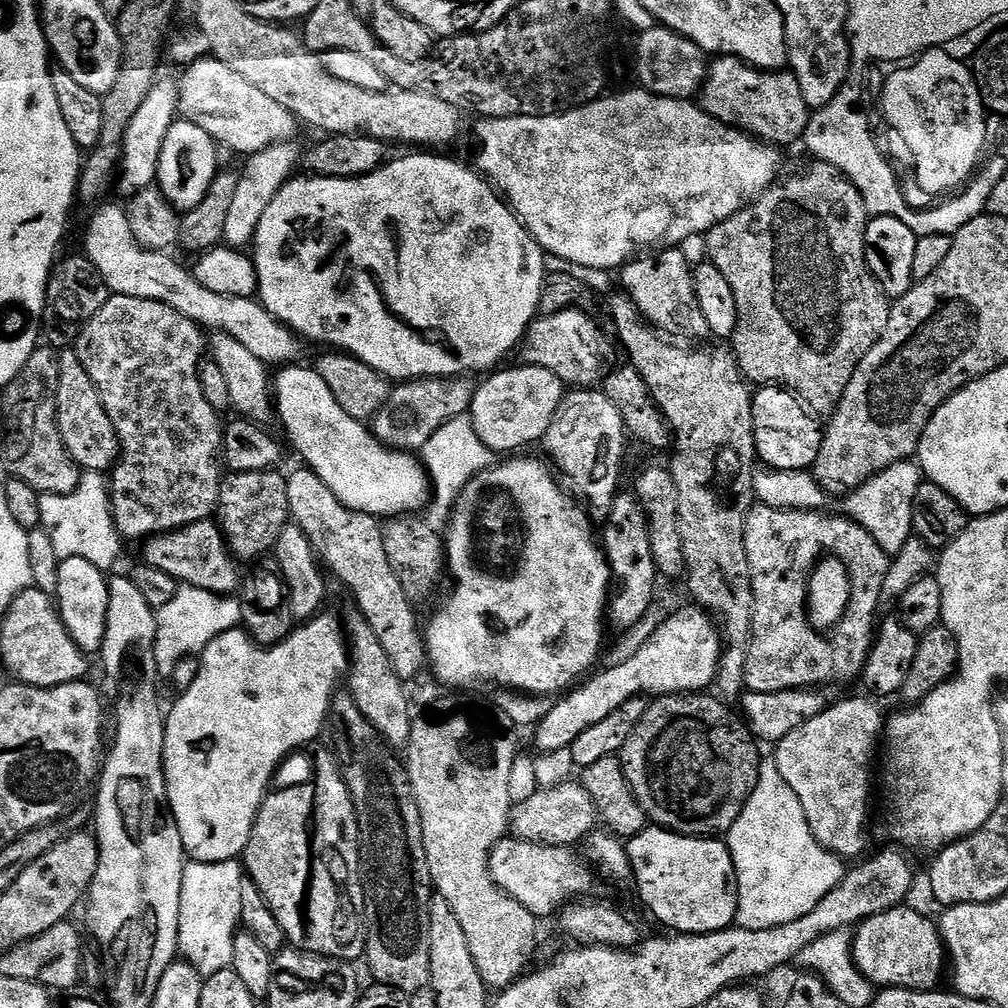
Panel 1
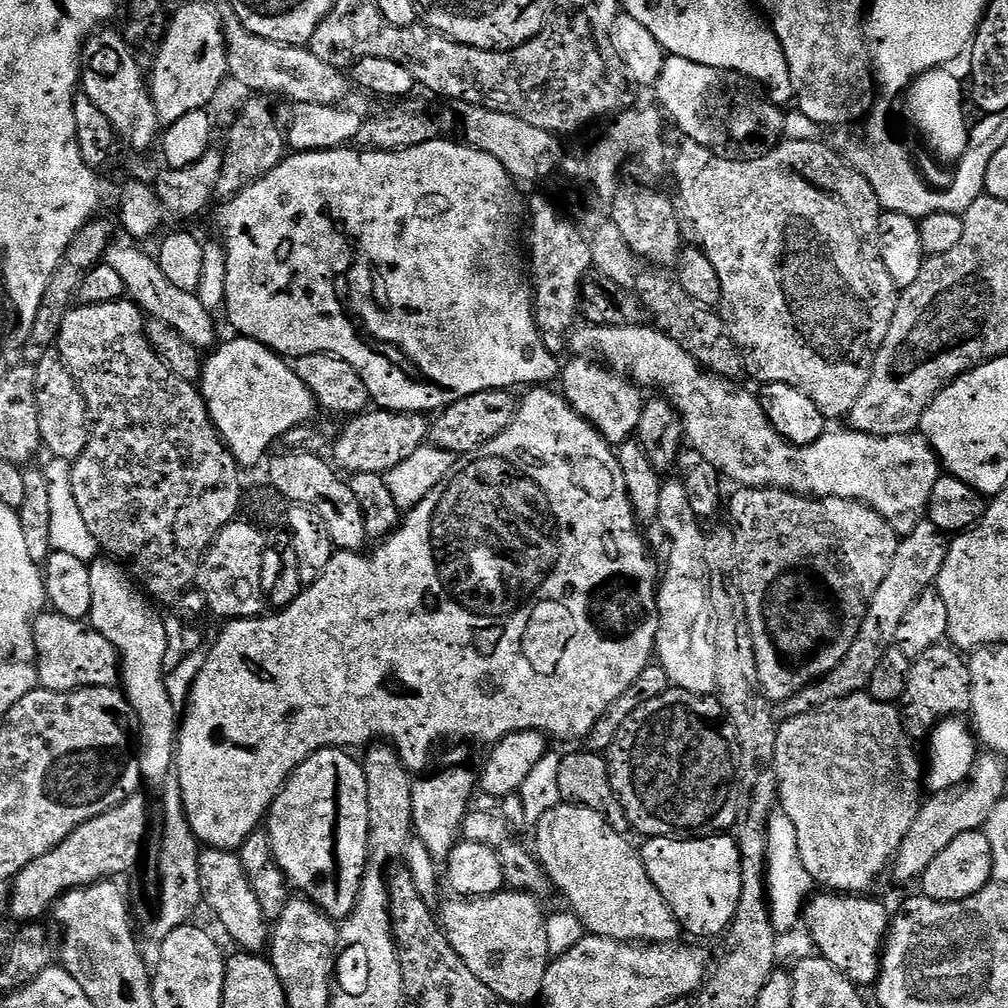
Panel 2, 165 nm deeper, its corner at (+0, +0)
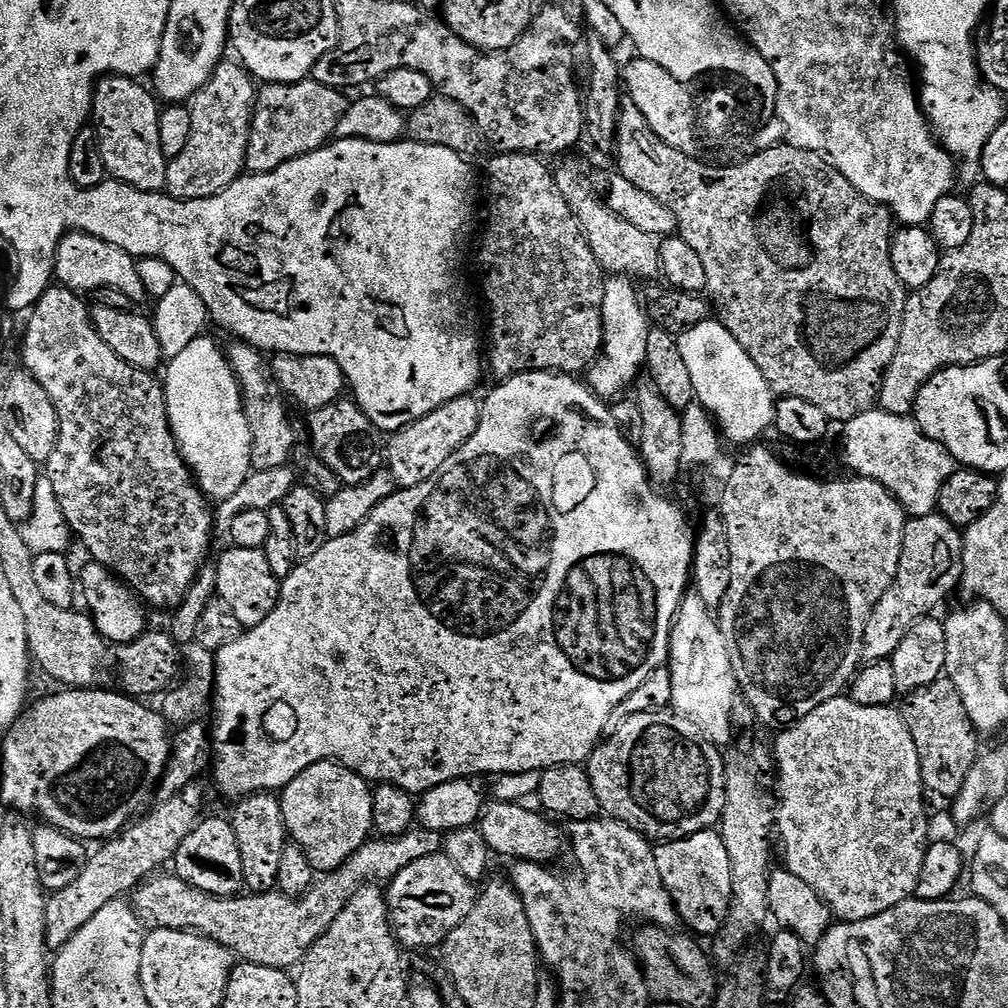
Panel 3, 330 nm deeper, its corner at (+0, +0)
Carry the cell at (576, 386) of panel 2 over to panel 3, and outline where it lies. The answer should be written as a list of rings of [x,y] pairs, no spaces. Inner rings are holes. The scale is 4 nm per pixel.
[[[609,275],[604,282],[604,302],[602,304],[602,326],[604,344],[600,355],[587,369],[586,383],[597,396],[620,396],[636,380],[640,368],[645,367],[647,358],[647,336],[650,329],[648,316],[640,309],[640,296],[633,281],[628,276]]]

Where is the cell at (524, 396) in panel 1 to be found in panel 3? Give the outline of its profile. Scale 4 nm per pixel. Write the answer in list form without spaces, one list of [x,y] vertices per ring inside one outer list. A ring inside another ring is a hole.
[[[471,395],[452,399],[389,437],[386,464],[400,488],[413,488],[432,477],[450,454],[456,453],[473,436],[479,424],[479,411],[472,399]]]

